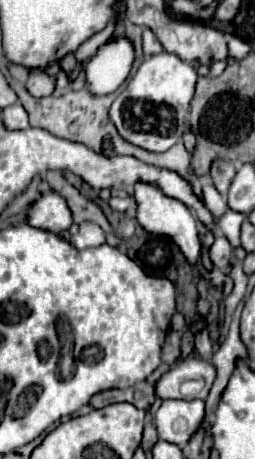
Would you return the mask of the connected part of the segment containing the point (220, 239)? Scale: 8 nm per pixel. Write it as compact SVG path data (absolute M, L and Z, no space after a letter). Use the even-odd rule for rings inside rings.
M218 235L212 249L210 249L210 259L212 259L214 267L226 269L230 263L230 257L232 257L232 247L230 247L228 239L224 235Z

